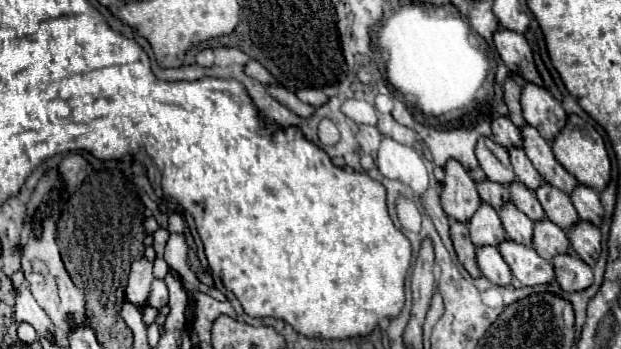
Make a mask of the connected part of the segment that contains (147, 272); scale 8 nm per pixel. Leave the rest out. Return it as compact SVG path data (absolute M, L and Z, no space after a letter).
M145 256L135 260L131 264L129 284L127 284L127 300L133 304L143 304L151 292L153 284L153 262L149 262Z

